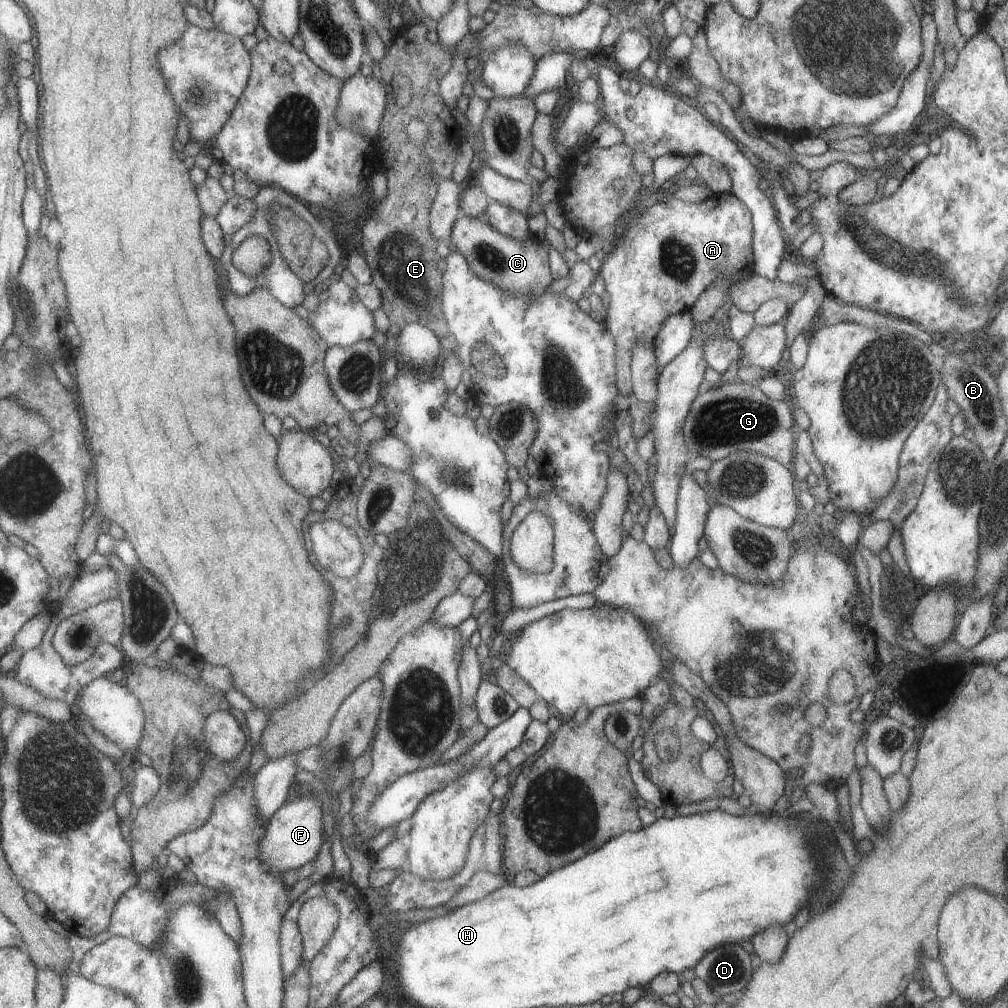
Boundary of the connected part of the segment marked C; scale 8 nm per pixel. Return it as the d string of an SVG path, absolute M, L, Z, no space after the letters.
M460 210L449 241L453 242L459 254L466 257L470 267L483 280L492 282L505 292L536 297L549 289L549 284L553 281L548 252L534 237L524 241L515 240L495 230L483 218L467 216Z

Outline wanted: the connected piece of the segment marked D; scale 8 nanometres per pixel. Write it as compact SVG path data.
M726 944L706 952L693 967L694 976L705 982L713 994L721 999L724 994L741 994L751 980L751 956L741 945Z

